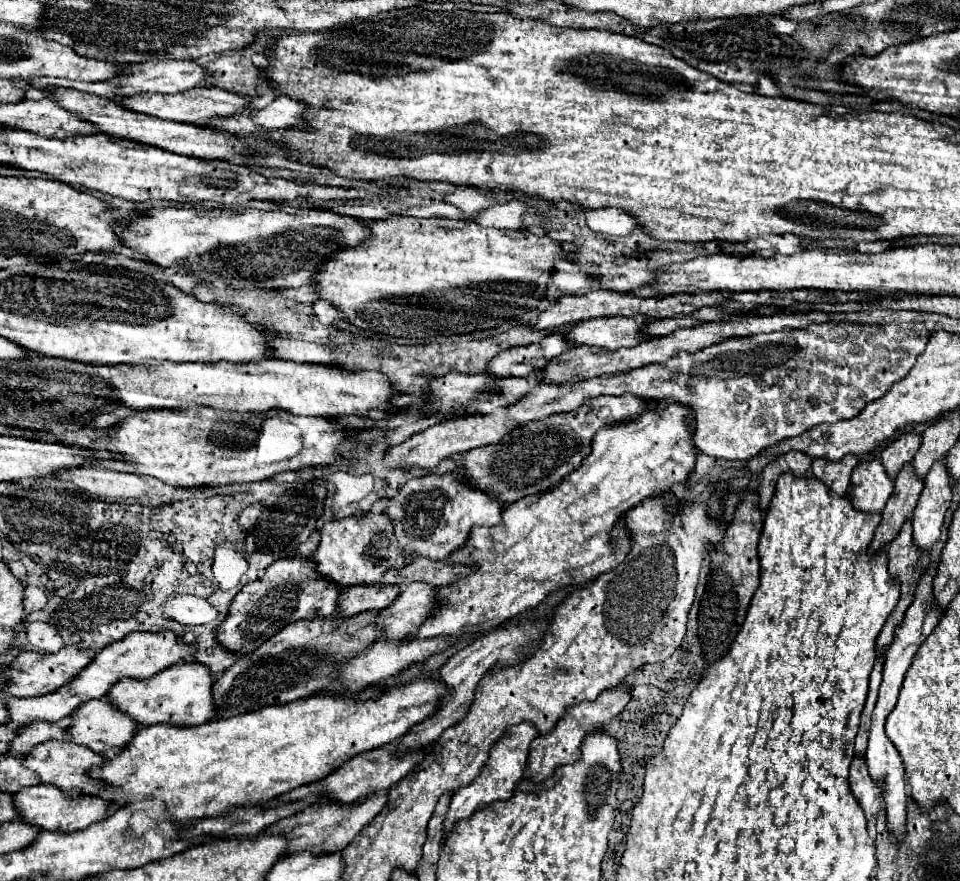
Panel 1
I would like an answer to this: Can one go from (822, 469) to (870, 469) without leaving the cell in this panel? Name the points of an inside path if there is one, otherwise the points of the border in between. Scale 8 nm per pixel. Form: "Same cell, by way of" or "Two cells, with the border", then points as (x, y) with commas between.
Two cells, with the border (848, 494), (851, 482), (851, 475), (853, 469), (859, 464), (860, 458)

